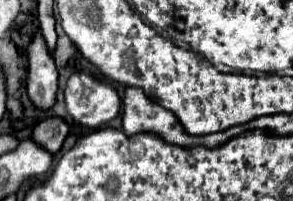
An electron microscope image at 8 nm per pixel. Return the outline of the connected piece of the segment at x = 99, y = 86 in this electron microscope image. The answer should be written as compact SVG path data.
M74 72L66 84L66 108L74 122L86 128L102 128L120 110L116 90L90 72Z

